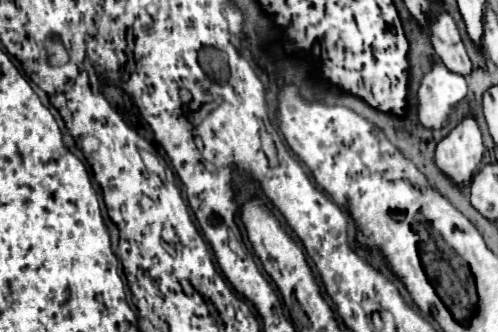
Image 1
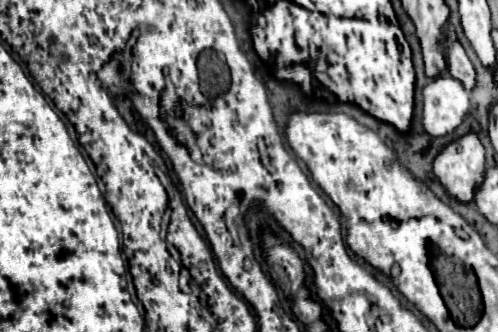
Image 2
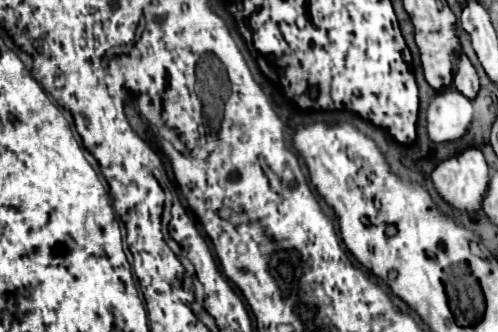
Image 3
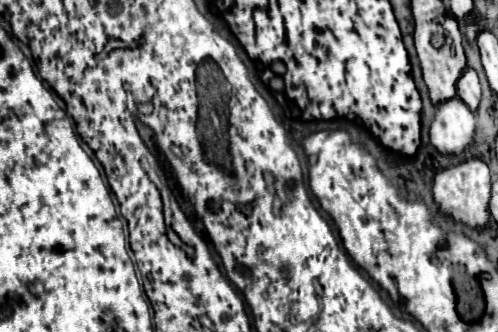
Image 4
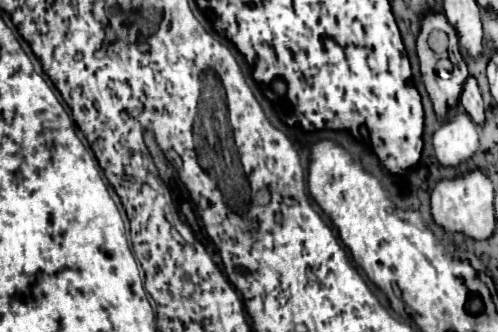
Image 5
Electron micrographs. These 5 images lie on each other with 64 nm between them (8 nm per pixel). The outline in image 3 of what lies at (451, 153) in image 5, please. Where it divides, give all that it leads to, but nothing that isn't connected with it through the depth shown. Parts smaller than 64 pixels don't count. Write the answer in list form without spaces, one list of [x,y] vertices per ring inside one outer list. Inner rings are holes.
[[[446,88],[438,96],[432,96],[430,108],[428,108],[428,136],[434,144],[446,144],[446,142],[456,142],[464,138],[470,130],[472,124],[472,104],[470,100],[464,100],[456,88]]]

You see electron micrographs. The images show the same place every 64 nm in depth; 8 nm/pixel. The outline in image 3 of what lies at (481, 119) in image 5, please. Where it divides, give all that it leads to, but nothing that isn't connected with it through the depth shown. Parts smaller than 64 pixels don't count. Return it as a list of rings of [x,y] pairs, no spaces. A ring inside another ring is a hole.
[[[466,54],[458,56],[456,62],[456,72],[454,72],[454,88],[464,94],[468,100],[474,100],[478,96],[478,74],[474,70],[474,66],[470,64],[470,60],[466,58]]]

